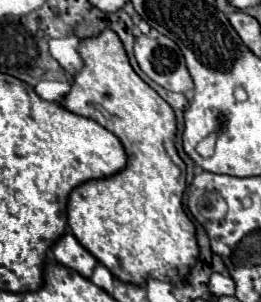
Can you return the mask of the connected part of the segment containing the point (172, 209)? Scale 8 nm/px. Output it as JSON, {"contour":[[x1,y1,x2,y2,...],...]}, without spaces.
{"contour":[[106,28,96,38,82,40,80,56,84,60,84,68,74,76,72,90,62,100,62,106,74,114,92,118,114,136,118,136,126,148,128,164,122,172,110,178,90,180,72,190,68,198,68,226,76,240,122,282,136,282,136,286,146,284,148,278,174,284,182,282,196,264,200,248,196,242,196,226,182,208,182,194,186,188,186,164,174,144,174,110,132,70,120,38,110,28]]}

